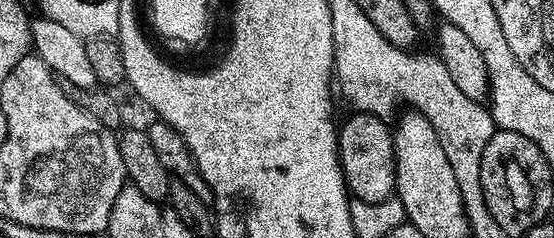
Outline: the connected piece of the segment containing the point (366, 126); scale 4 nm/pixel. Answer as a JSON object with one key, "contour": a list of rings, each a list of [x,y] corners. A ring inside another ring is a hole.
{"contour":[[[376,114],[350,115],[342,119],[339,132],[339,163],[350,197],[357,202],[380,202],[395,193],[395,135]]]}

